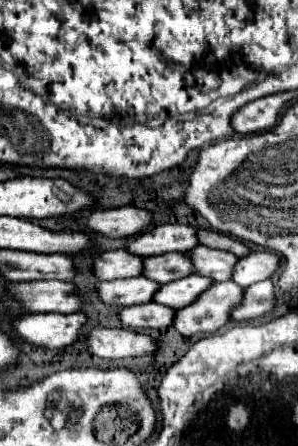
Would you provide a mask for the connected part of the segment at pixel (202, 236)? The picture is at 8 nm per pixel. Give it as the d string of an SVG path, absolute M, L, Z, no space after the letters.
M199 229L199 243L207 245L207 247L215 247L215 249L223 249L223 251L241 251L241 253L235 253L237 257L245 257L251 253L251 249L241 243L239 239L233 239L231 235L225 235L225 233L219 233L219 231L211 231L211 229Z

